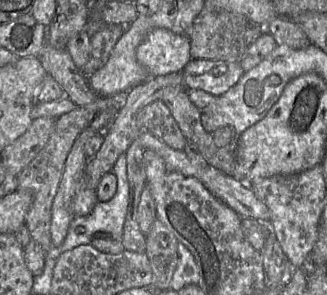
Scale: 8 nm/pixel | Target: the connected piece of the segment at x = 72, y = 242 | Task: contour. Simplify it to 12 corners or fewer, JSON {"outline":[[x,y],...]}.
{"outline":[[125,155],[112,172],[117,190],[86,216],[75,216],[63,243],[47,257],[81,245],[95,234],[121,241],[129,204]]}

